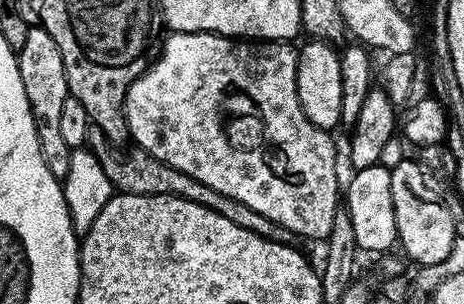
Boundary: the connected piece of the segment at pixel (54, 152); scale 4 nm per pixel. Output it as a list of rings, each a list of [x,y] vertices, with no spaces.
[[[31,27],[28,37],[24,39],[24,47],[17,50],[16,56],[20,79],[24,79],[24,91],[28,95],[30,113],[34,116],[42,158],[54,177],[64,178],[68,175],[70,148],[60,136],[60,114],[64,108],[64,99],[70,96],[70,88],[66,82],[60,47],[56,47],[56,39],[52,39],[52,35],[48,35],[46,29]]]

